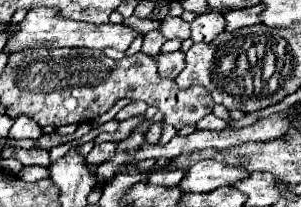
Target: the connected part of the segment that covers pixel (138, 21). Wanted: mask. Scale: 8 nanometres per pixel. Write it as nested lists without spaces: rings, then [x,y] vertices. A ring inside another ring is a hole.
[[[130,16],[130,18],[126,18],[124,20],[124,24],[126,26],[130,26],[132,30],[136,30],[136,32],[140,32],[140,34],[146,34],[146,32],[150,32],[150,30],[156,30],[158,28],[158,22],[156,20],[150,20],[150,18],[138,18],[138,16]]]

